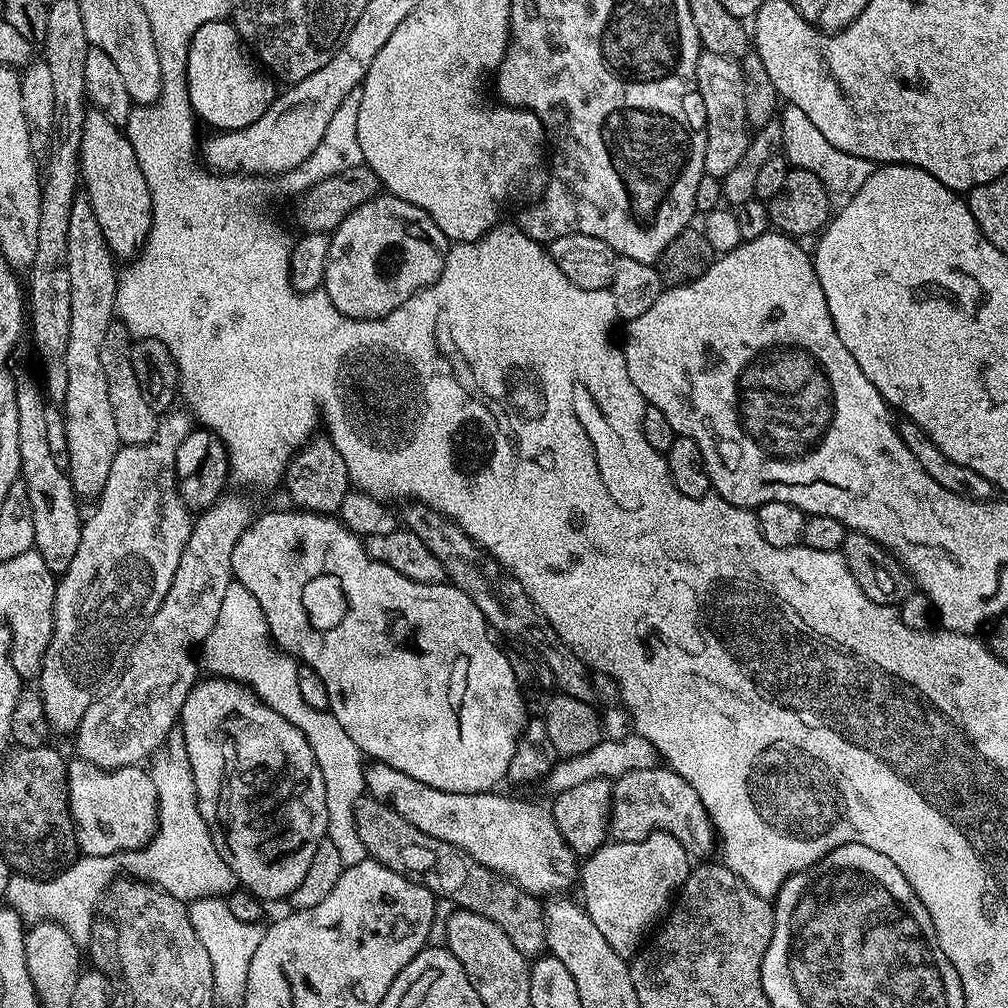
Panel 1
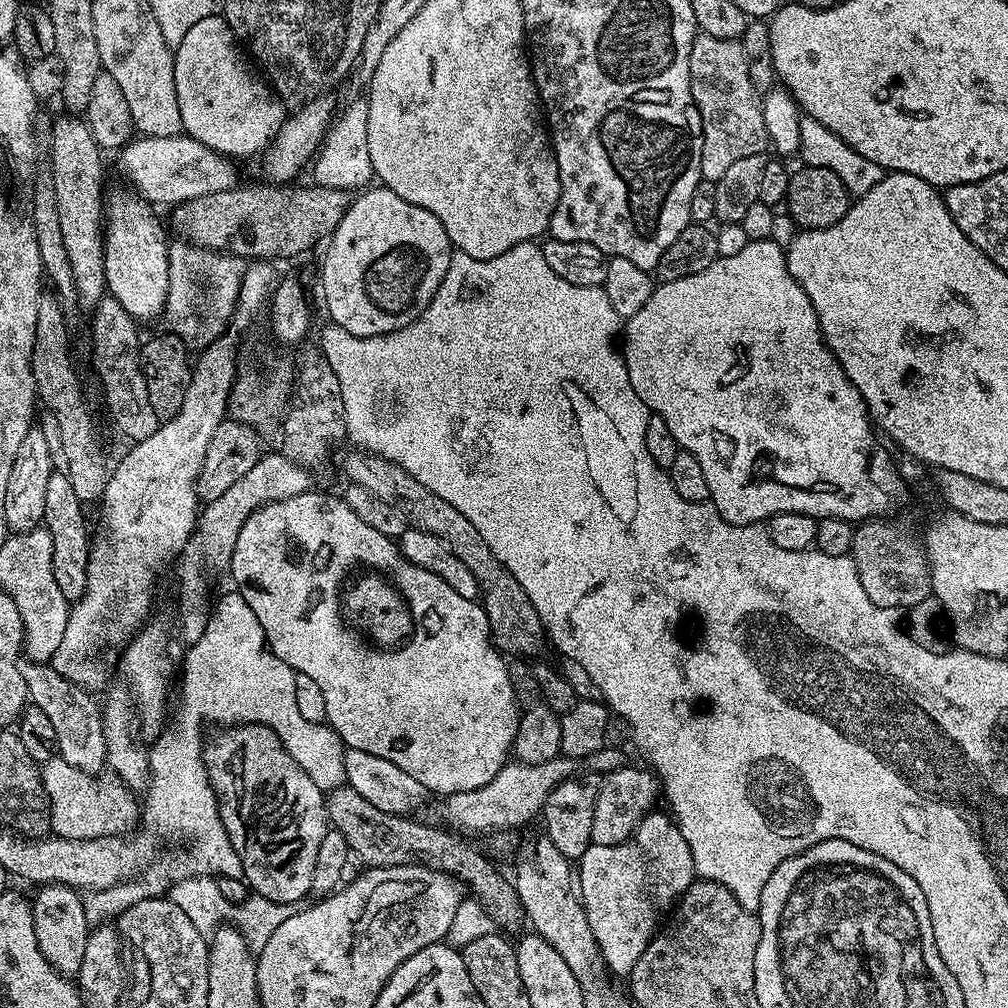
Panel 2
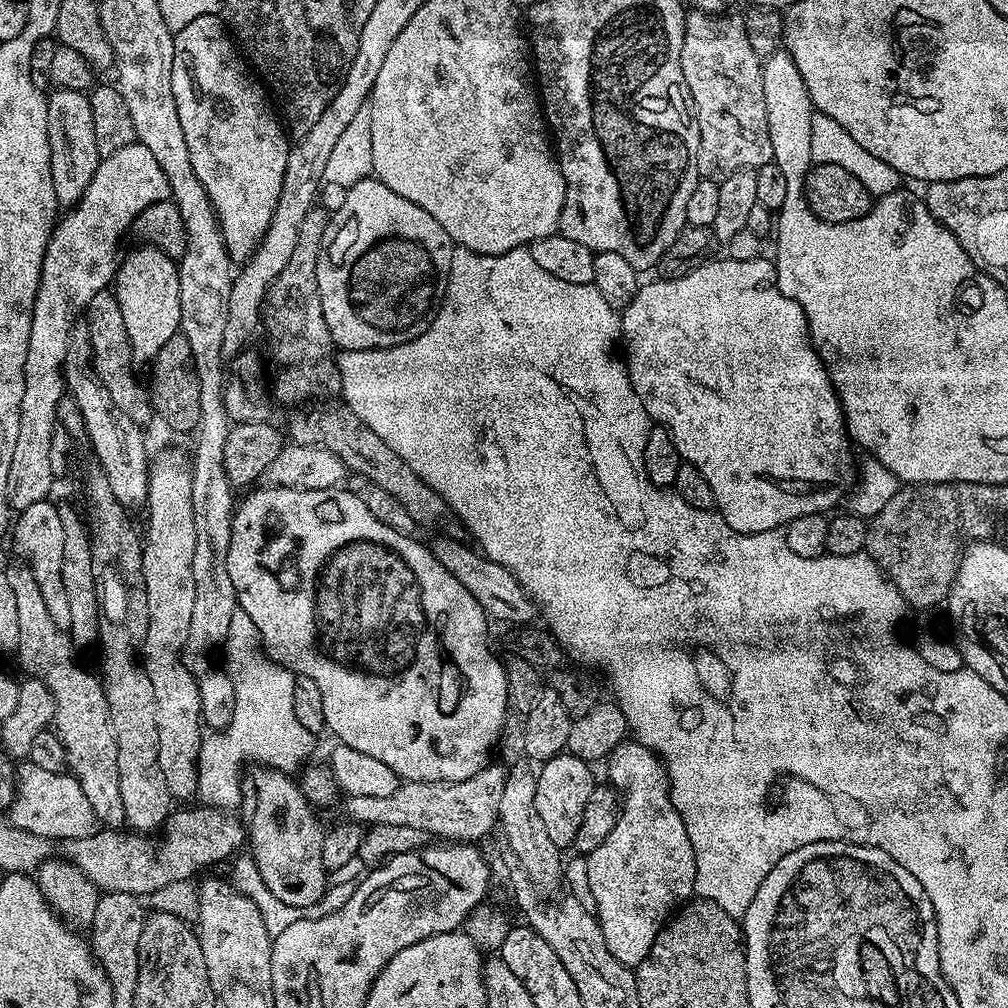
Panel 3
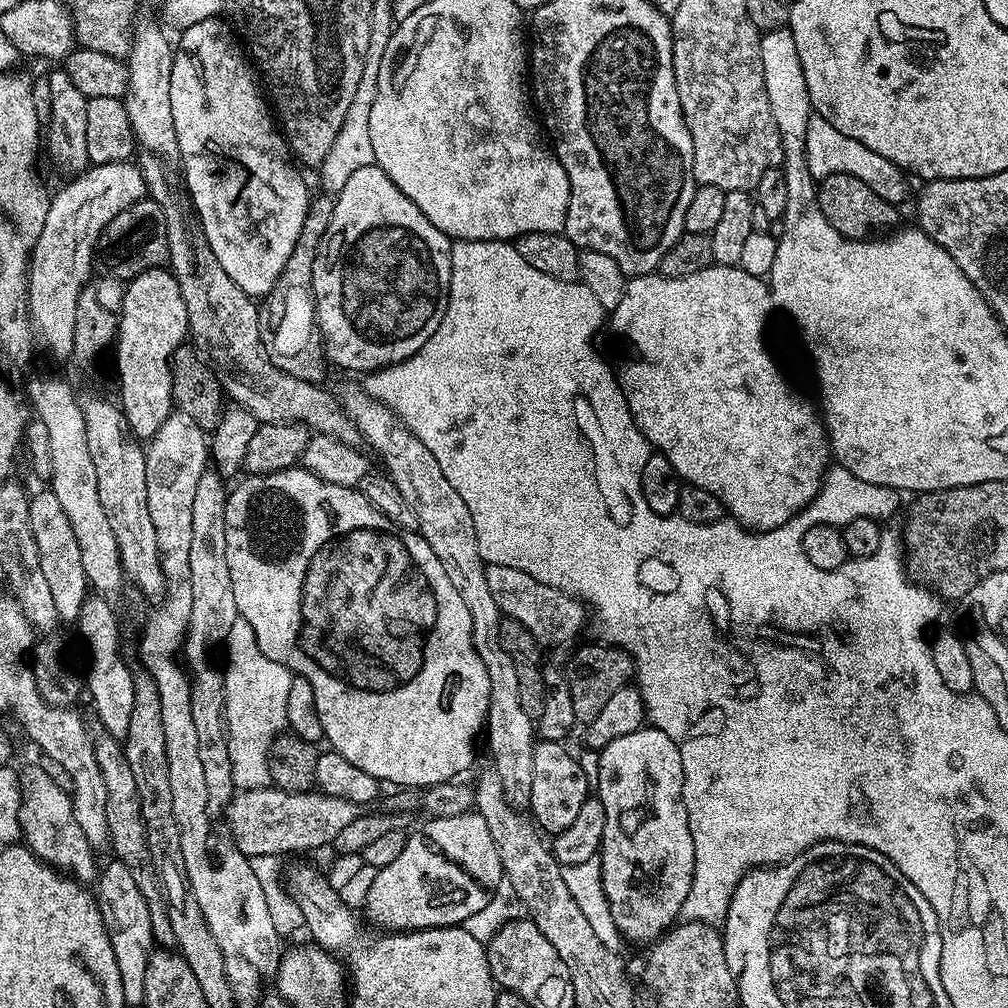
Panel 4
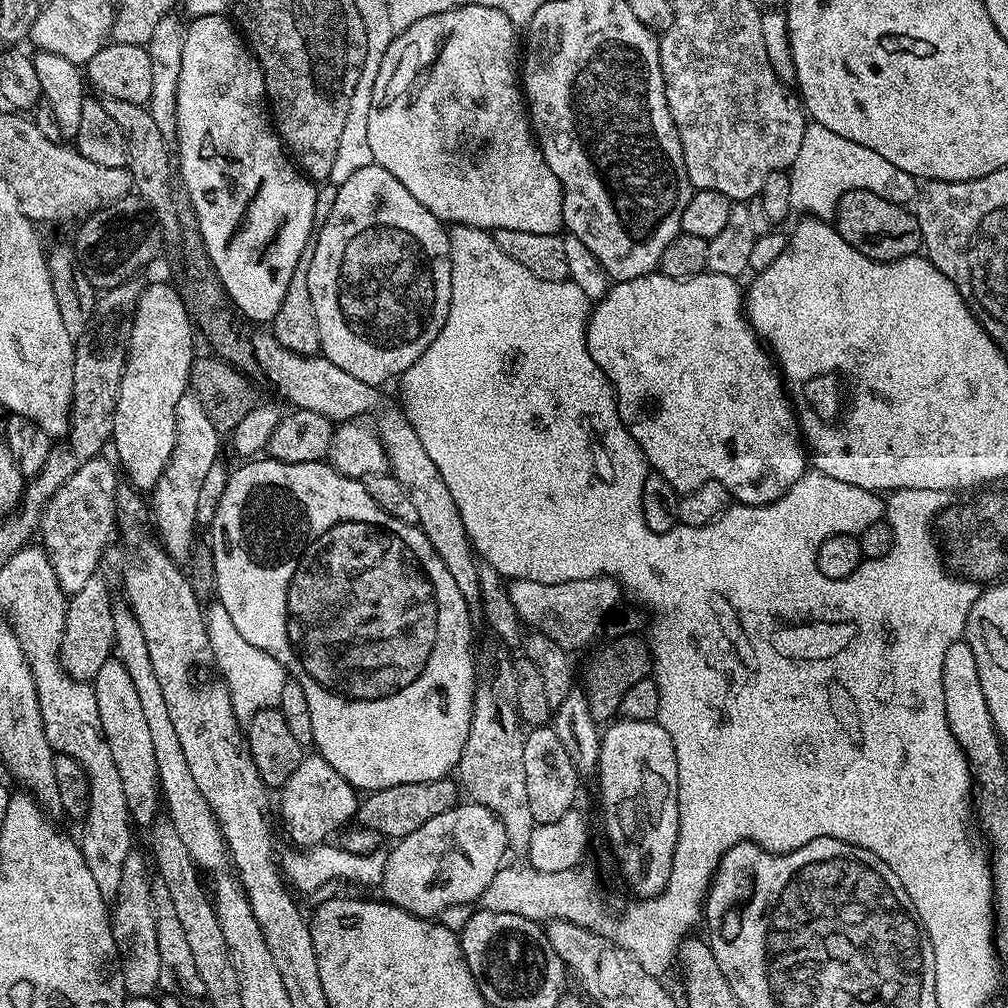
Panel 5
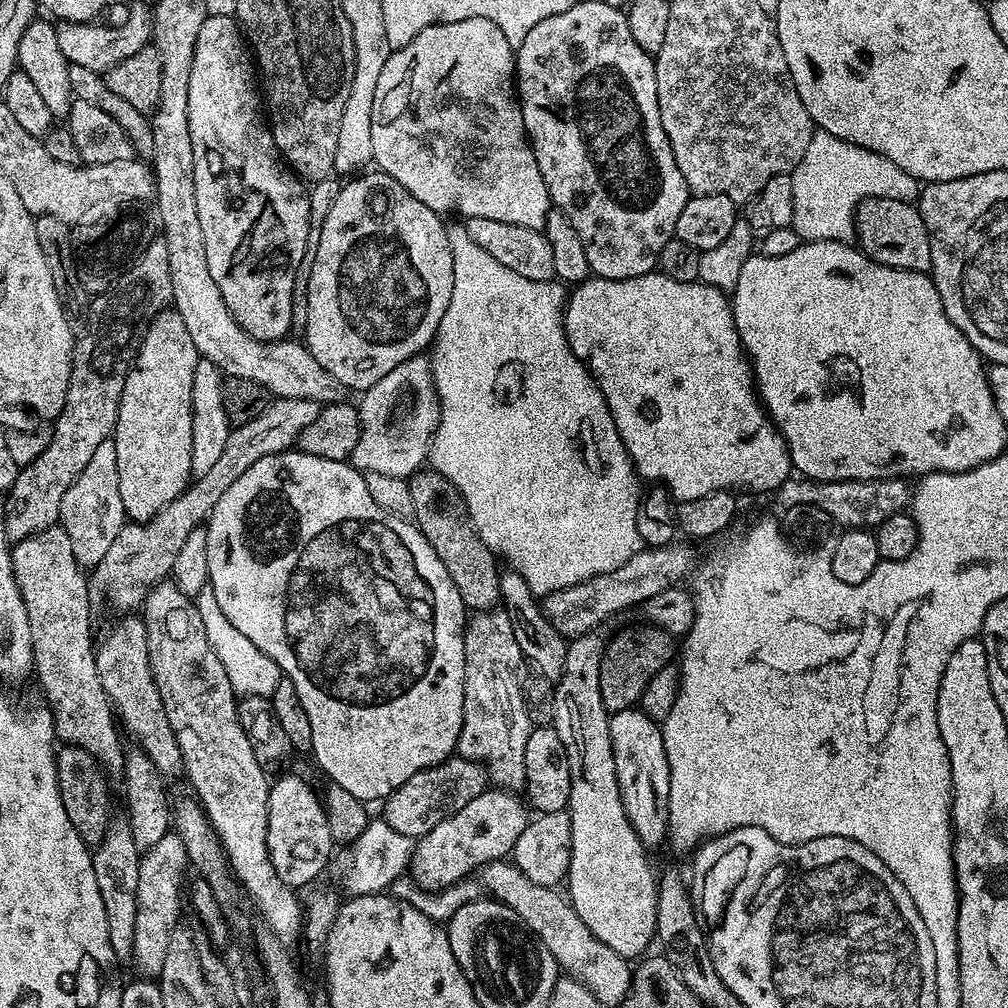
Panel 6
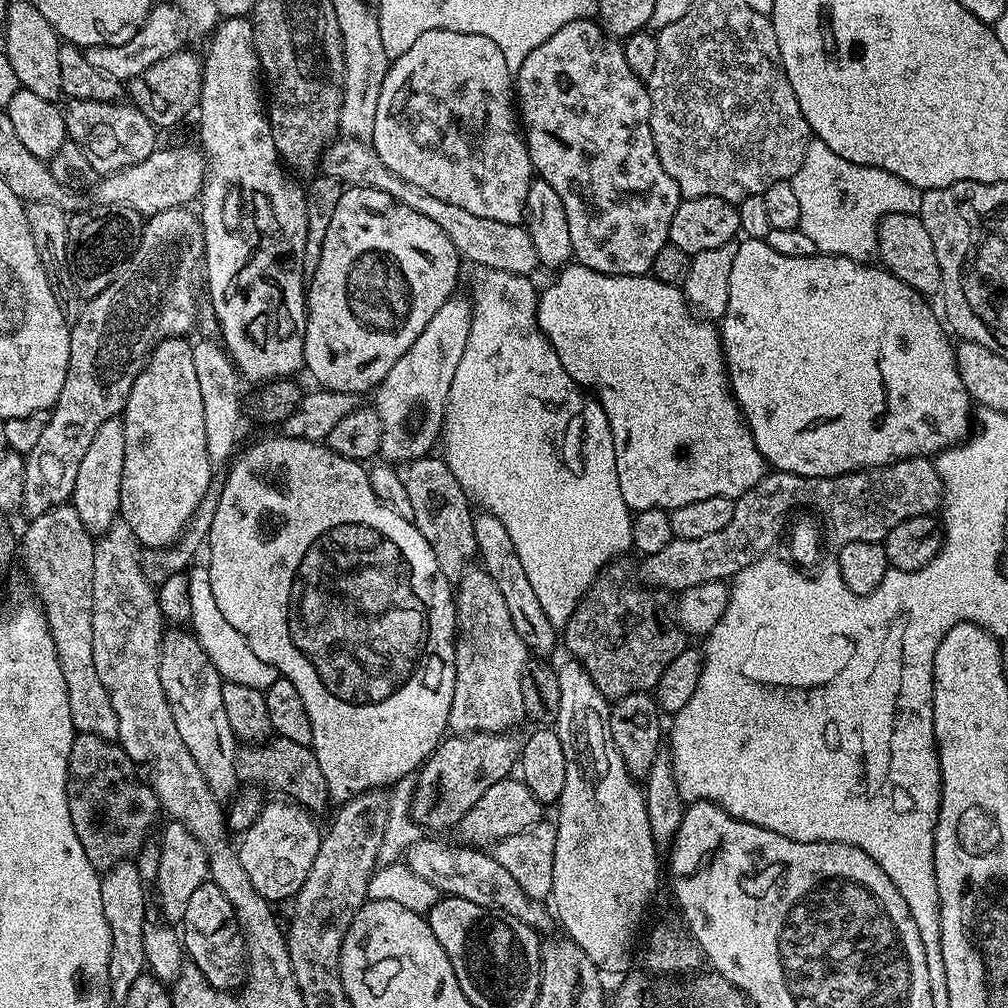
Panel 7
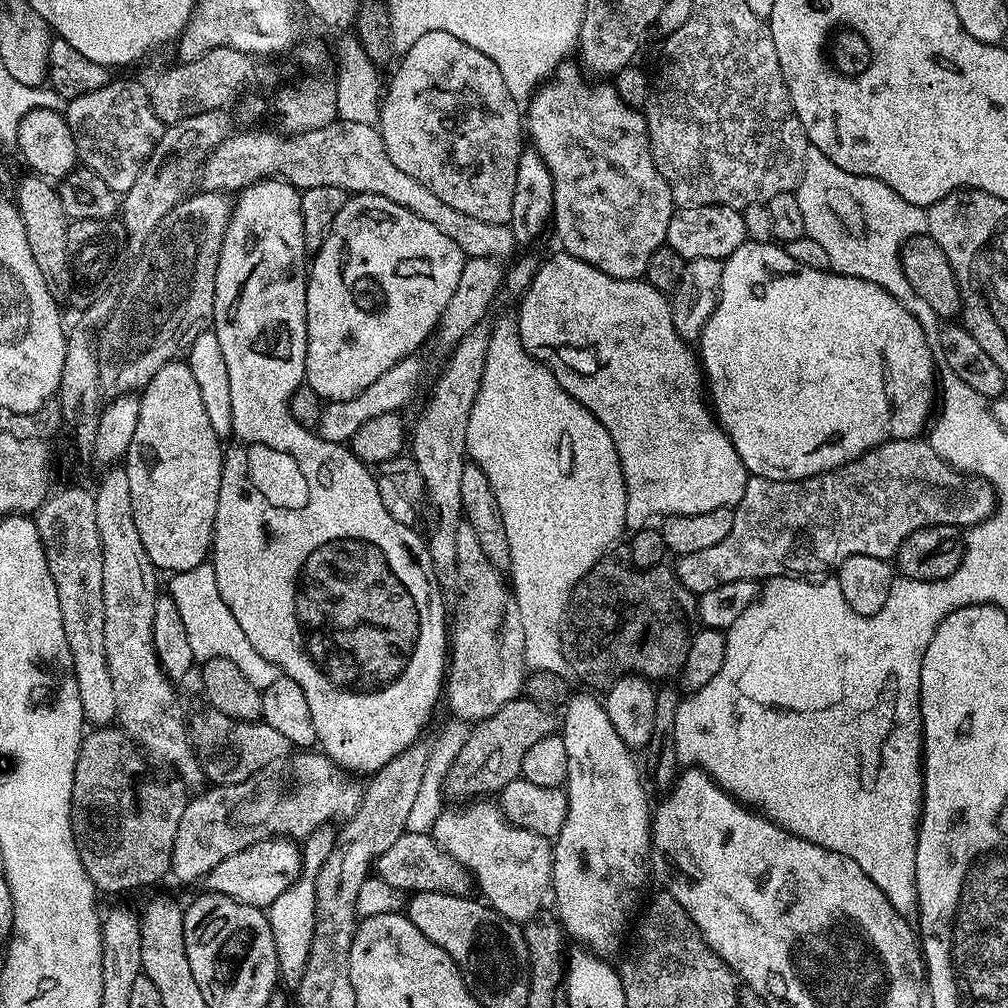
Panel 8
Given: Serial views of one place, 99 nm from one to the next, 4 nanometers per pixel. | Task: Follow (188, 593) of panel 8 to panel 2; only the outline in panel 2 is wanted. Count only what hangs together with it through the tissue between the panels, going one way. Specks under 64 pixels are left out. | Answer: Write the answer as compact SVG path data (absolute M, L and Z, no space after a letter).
M229 590L224 597L216 604L216 609L211 609L208 624L202 630L202 638L198 638L198 642L194 642L187 649L188 652L182 656L182 668L184 664L184 685L180 690L184 694L184 705L180 708L180 724L176 724L172 728L172 732L167 730L161 731L159 735L151 741L149 749L149 762L152 778L150 787L147 789L146 797L148 796L148 804L146 800L146 816L153 820L166 835L172 840L189 840L190 843L185 846L184 853L180 856L180 864L184 867L183 875L187 876L211 876L219 878L241 878L244 871L242 870L242 858L240 853L236 851L236 847L232 844L232 837L228 835L226 826L220 817L220 809L218 807L218 793L212 789L212 783L208 781L208 770L204 766L204 757L202 755L202 739L200 740L200 723L203 720L217 720L217 725L220 726L235 726L238 724L265 724L270 730L274 730L274 734L278 734L278 738L282 742L284 748L290 756L298 762L298 766L302 766L302 770L306 770L306 774L310 774L310 778L314 778L314 782L325 790L336 788L346 781L346 762L344 754L346 746L340 741L340 735L332 728L329 728L327 723L315 724L314 722L306 722L306 718L302 718L302 714L298 714L298 705L294 699L294 678L296 673L293 672L290 666L286 666L286 662L282 662L278 657L273 656L264 638L262 630L262 622L258 622L257 616L254 615L254 610L250 610L246 598L242 598L242 594L235 590Z

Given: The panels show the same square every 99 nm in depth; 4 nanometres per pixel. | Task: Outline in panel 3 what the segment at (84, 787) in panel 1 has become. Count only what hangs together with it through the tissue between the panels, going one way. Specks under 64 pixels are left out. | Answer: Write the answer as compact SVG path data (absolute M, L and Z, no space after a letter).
M31 762L21 764L24 765L21 768L19 765L14 772L14 795L10 801L12 809L6 812L13 828L24 828L52 842L77 840L97 831L96 814L86 794L82 794L82 786L75 776L42 770L42 766L34 766Z

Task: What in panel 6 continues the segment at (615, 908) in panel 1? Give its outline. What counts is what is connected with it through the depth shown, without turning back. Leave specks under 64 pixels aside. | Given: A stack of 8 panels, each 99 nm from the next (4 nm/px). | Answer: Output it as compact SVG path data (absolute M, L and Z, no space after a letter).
M639 707L611 713L608 725L614 750L614 770L618 774L618 790L622 794L626 818L646 846L664 844L668 834L670 766L666 762L661 725L653 722Z

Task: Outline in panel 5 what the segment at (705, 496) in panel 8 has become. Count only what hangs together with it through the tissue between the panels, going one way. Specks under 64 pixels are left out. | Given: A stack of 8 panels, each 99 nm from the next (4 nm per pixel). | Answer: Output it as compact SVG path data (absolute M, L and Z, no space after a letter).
M703 272L689 280L675 280L669 276L653 274L639 276L633 280L621 280L613 283L608 293L601 300L595 301L593 310L588 316L586 327L586 351L600 368L602 375L608 380L611 391L616 394L616 415L622 418L632 440L638 442L640 455L648 459L648 467L657 472L674 490L681 494L690 490L698 490L707 480L722 482L731 494L733 501L753 506L775 505L772 495L779 493L787 497L796 483L803 481L810 460L806 455L806 445L800 434L800 425L796 419L793 405L786 395L785 385L778 375L777 365L773 357L766 351L759 336L752 331L752 325L746 315L746 296L738 286L738 280L726 274Z

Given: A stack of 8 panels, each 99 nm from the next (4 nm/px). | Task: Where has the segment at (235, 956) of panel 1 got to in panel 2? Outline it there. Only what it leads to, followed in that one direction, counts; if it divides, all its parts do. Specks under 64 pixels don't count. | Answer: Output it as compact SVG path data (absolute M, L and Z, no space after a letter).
M211 876L181 877L180 881L175 881L169 887L168 898L181 907L186 918L190 918L190 922L194 922L194 926L198 926L198 930L205 934L221 927L222 922L231 922L244 933L248 947L253 950L266 946L266 942L270 942L270 934L274 934L274 930L278 930L278 926L282 926L286 918L292 917L298 911L295 904L278 903L255 894L245 899L241 906L232 904L223 897L217 879Z

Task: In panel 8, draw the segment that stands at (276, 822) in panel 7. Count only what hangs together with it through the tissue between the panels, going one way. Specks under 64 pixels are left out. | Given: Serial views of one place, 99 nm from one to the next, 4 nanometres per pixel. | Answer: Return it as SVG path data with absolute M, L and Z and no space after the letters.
M288 838L263 840L238 854L230 854L214 870L208 873L206 884L209 889L223 896L234 898L255 908L267 909L268 905L300 876L301 849Z

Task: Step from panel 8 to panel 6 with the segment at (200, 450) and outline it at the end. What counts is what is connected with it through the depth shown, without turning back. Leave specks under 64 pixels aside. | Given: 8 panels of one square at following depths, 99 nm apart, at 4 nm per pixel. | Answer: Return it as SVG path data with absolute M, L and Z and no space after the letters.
M165 310L152 319L140 344L136 363L128 371L122 402L118 406L114 450L118 450L118 494L122 494L125 517L132 522L154 518L189 487L193 479L192 459L192 387L198 353L182 318L175 310Z

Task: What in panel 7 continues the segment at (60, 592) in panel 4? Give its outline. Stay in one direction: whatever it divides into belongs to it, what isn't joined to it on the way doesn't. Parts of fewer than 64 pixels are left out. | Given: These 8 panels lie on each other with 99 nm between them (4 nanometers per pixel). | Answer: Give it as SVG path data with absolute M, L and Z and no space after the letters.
M117 418L102 422L98 434L94 434L94 442L90 442L90 450L82 458L82 466L78 466L78 478L74 482L72 499L74 510L78 510L78 518L82 518L82 526L93 534L99 534L115 524L120 515L120 487L122 486L122 466L126 458L126 434L123 419Z

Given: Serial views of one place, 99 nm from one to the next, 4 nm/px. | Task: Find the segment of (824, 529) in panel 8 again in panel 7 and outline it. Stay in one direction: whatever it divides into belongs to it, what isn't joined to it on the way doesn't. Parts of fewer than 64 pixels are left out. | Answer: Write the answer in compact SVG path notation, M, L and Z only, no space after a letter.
M927 456L896 460L892 464L883 464L881 468L861 468L841 476L799 476L772 470L736 500L734 518L726 530L718 530L718 534L697 540L674 538L666 550L643 557L643 579L657 589L669 588L672 594L679 594L690 586L702 586L702 582L727 581L735 577L737 572L767 555L764 548L772 543L784 512L792 504L816 505L824 512L830 529L840 540L878 544L884 541L890 530L894 530L894 526L898 526L898 522L933 515L943 499L944 483L940 481L935 463Z

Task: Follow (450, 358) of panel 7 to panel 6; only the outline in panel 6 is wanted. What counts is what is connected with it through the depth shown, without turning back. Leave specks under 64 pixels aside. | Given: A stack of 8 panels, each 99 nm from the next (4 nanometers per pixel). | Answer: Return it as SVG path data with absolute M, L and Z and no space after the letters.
M417 354L394 366L390 374L386 374L374 386L363 389L360 409L360 437L358 446L354 446L350 463L359 472L373 472L374 474L390 474L390 478L408 480L425 467L432 450L432 439L437 432L440 421L440 399L436 393L434 378L432 377L432 362L427 355Z

